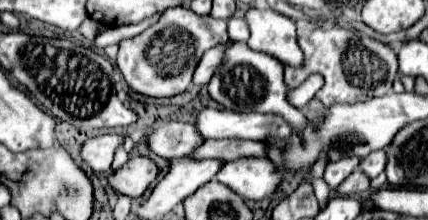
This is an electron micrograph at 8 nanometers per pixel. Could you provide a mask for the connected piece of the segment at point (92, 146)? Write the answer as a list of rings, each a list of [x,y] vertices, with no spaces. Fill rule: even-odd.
[[[113,133],[87,139],[81,145],[81,159],[87,163],[87,167],[93,173],[105,173],[111,169],[113,153],[121,145],[121,141],[123,139],[119,135],[113,135]]]

